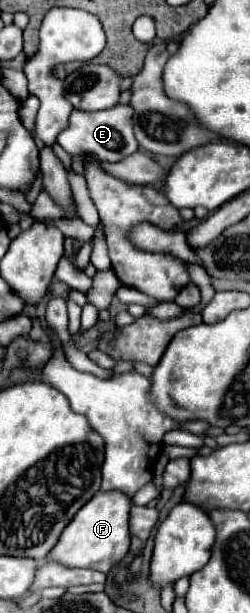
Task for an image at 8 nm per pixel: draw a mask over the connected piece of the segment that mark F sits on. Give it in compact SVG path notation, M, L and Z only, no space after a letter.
M102 493L94 495L90 503L86 503L74 519L64 527L58 543L50 549L46 555L48 561L56 561L62 567L92 567L102 573L108 573L130 549L130 537L128 537L128 513L130 513L130 499L120 493Z

